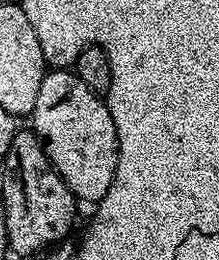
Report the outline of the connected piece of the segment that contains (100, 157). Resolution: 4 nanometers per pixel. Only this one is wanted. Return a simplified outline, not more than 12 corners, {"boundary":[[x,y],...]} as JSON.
{"boundary":[[71,69],[41,81],[29,121],[76,200],[109,193],[111,108]]}

